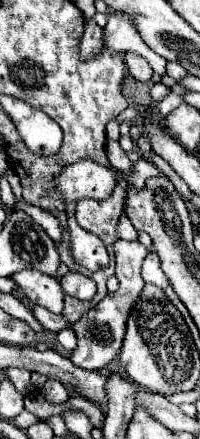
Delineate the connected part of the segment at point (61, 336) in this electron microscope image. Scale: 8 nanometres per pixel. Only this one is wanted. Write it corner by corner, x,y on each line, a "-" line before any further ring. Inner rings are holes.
61,330
61,332
57,332
57,342
63,346
63,348
67,348
67,350
73,350
75,348
75,344
77,344
77,338
75,338
75,332
73,330

